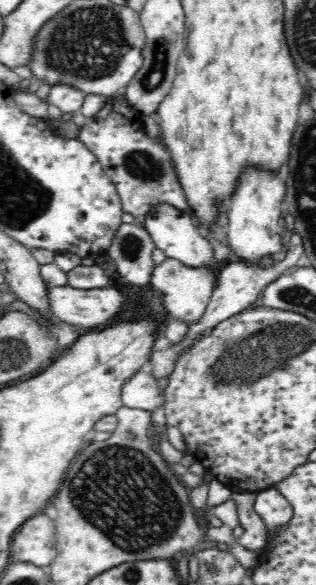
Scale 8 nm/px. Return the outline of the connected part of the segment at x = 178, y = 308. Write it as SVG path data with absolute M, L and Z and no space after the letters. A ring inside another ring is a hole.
M166 259L154 267L150 283L163 297L162 305L167 309L169 317L193 325L204 316L217 284L217 272L217 269L193 269L179 263L179 260Z

